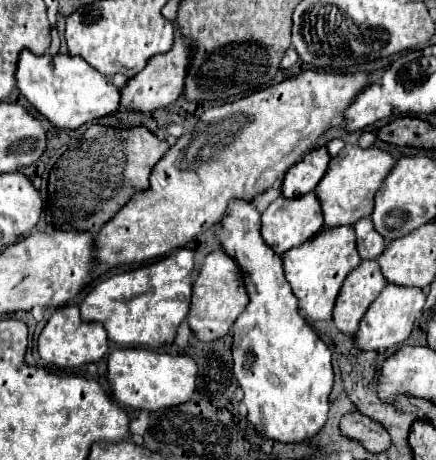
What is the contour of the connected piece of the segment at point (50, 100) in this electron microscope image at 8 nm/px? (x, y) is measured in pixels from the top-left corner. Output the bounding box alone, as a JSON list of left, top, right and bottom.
[16,51,120,129]

